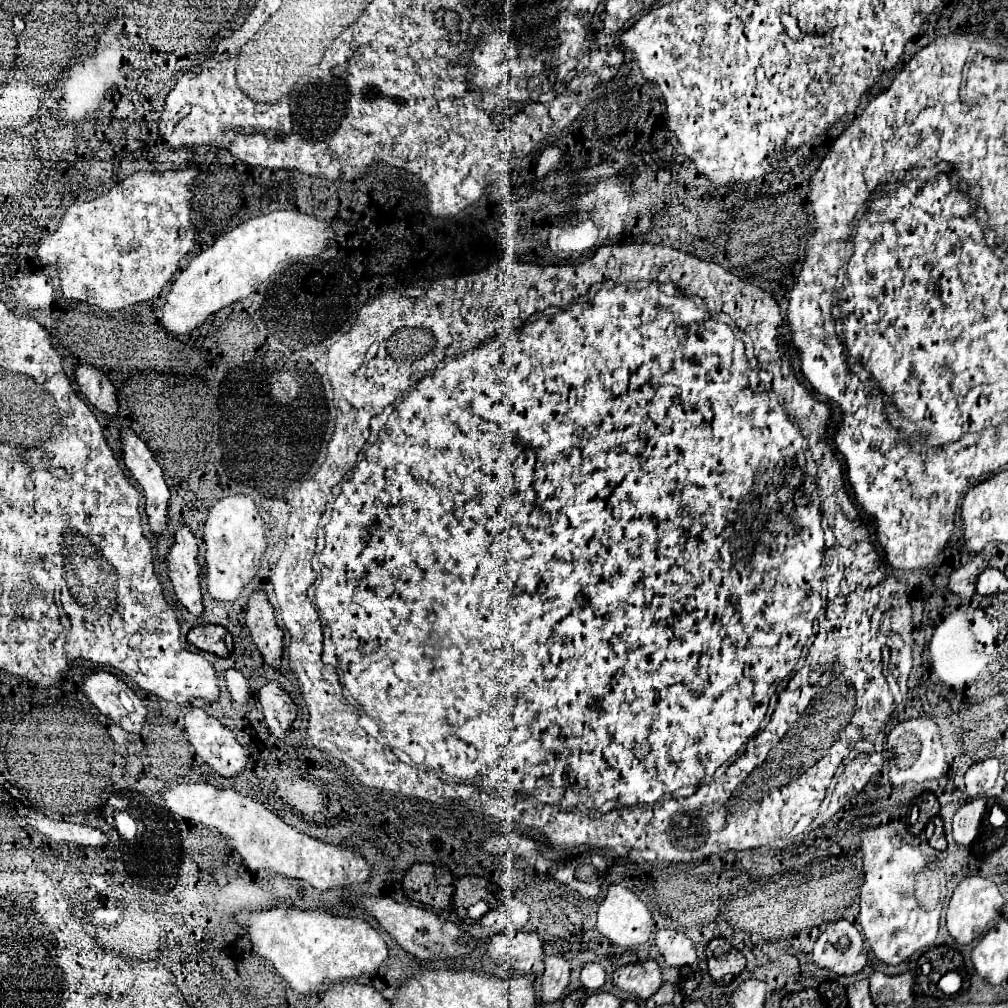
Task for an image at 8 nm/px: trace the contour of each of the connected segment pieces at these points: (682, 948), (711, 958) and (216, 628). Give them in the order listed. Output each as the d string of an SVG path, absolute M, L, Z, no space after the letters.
M660 929L656 933L656 947L668 967L689 966L693 971L698 970L699 958L694 943L683 932Z
M712 939L706 945L708 973L718 985L728 985L746 965L744 955L734 949L726 939Z
M198 625L188 631L188 643L196 645L202 651L216 653L218 657L228 657L232 653L232 635L222 625Z

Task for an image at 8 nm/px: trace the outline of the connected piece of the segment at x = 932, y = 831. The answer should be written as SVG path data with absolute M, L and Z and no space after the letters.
M934 817L934 819L928 821L926 837L928 837L928 843L934 849L946 849L946 835L944 835L944 827L942 827L942 819L940 817Z

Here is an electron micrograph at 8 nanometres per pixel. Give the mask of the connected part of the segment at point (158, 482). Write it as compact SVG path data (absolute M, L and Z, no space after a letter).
M120 427L120 449L126 461L126 467L142 487L146 495L146 513L154 533L164 531L166 523L166 505L170 499L170 491L164 483L162 469L158 467L152 451L146 443L136 437L130 427Z

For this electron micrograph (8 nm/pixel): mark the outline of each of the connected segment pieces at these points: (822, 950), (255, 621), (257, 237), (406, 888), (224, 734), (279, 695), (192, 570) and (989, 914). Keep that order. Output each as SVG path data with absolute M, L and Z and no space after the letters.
M838 919L834 923L830 923L818 937L816 945L814 945L814 963L820 967L826 967L838 975L852 975L862 971L862 967L866 965L866 957L868 951L864 949L864 941L862 935L856 931L856 927L852 923L848 923L846 919Z
M256 589L246 603L246 625L250 635L262 653L264 661L268 661L274 669L280 669L282 657L282 631L276 625L274 609L262 589Z
M272 211L266 213L262 217L250 219L238 227L234 227L230 233L226 233L224 237L220 237L210 249L198 253L188 265L186 269L180 271L180 275L176 277L176 281L170 287L170 293L166 297L166 305L164 305L164 315L162 315L162 323L168 331L180 333L180 335L188 335L194 327L202 325L212 313L220 311L222 307L246 299L252 291L256 291L256 287L260 283L264 283L274 271L276 267L296 255L316 255L326 247L326 241L334 239L334 231L320 219L310 217L310 215L302 215L296 211Z
M414 863L412 867L408 867L402 879L402 891L410 899L434 909L450 909L452 875L444 867Z
M190 709L186 715L186 733L196 753L220 775L232 777L246 767L246 751L218 719L202 709Z
M266 681L266 685L258 691L258 701L262 703L264 719L270 731L278 739L284 739L284 733L296 717L296 705L292 703L290 695L282 691L282 687L276 681Z
M186 523L178 525L174 533L174 543L166 555L166 565L168 565L168 575L174 583L176 597L192 615L202 613L200 569L196 563L196 555L198 555L198 545L190 527Z
M968 875L958 883L958 887L952 893L946 911L946 927L958 943L972 943L976 937L980 937L986 931L986 925L998 915L1002 905L1004 899L994 881L980 875Z

